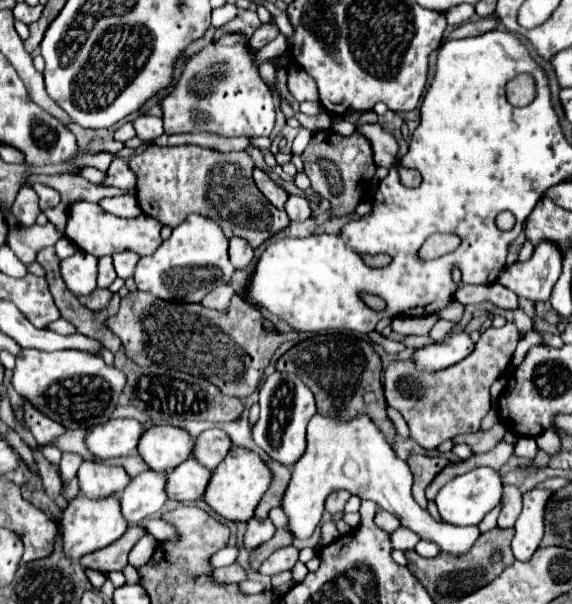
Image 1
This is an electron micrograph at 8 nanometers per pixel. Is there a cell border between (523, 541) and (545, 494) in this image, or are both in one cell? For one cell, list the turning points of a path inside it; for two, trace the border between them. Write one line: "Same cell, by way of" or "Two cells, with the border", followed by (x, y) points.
Same cell, by way of (530, 517)

